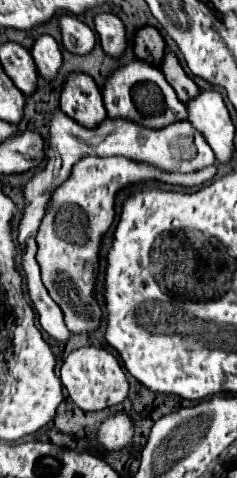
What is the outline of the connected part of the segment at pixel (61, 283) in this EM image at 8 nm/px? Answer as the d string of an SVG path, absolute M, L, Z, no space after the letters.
M85 156L81 158L67 182L59 184L49 192L49 204L45 218L37 230L37 262L41 266L41 276L47 292L57 302L65 316L65 324L71 332L91 332L101 324L101 308L93 298L95 278L97 278L97 254L101 236L109 230L115 216L115 194L133 182L139 180L159 180L165 184L179 186L201 186L203 182L215 176L217 168L207 166L199 172L181 174L181 172L161 172L161 168L135 162L131 158L119 156Z

